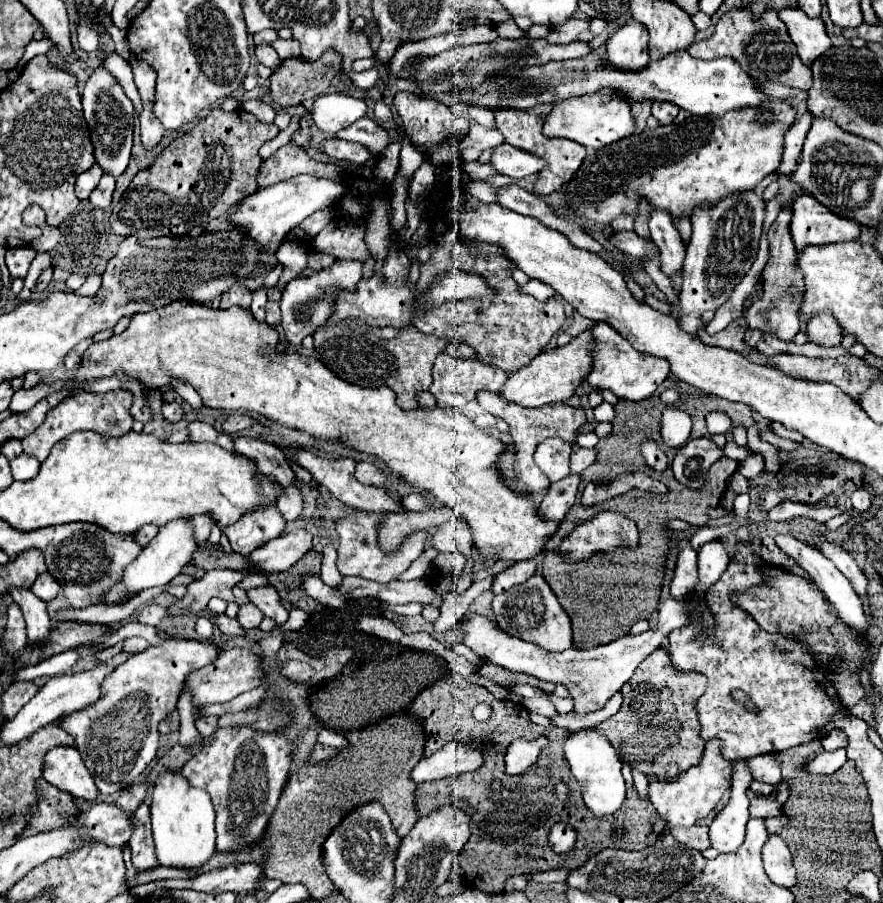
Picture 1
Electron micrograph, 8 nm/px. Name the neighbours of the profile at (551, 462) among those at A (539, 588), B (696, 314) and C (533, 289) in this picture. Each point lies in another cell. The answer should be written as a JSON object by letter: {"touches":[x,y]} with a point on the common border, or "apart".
{"A":"apart","B":"apart","C":"apart"}

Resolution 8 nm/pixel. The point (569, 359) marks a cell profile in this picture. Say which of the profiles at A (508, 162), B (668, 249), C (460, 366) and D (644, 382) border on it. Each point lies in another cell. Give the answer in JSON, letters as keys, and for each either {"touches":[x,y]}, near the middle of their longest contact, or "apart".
{"A":"apart","B":"apart","C":{"touches":[502,384]},"D":{"touches":[590,355]}}

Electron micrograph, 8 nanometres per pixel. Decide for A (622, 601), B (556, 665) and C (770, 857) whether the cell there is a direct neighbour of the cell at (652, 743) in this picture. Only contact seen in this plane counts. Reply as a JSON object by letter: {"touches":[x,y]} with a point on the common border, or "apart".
{"A":"apart","B":{"touches":[637,666]},"C":"apart"}

